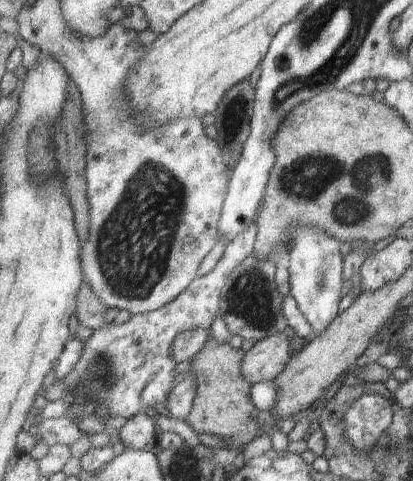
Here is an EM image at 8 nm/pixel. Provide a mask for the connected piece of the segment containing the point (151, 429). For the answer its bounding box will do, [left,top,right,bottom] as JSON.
[120,413,159,449]

